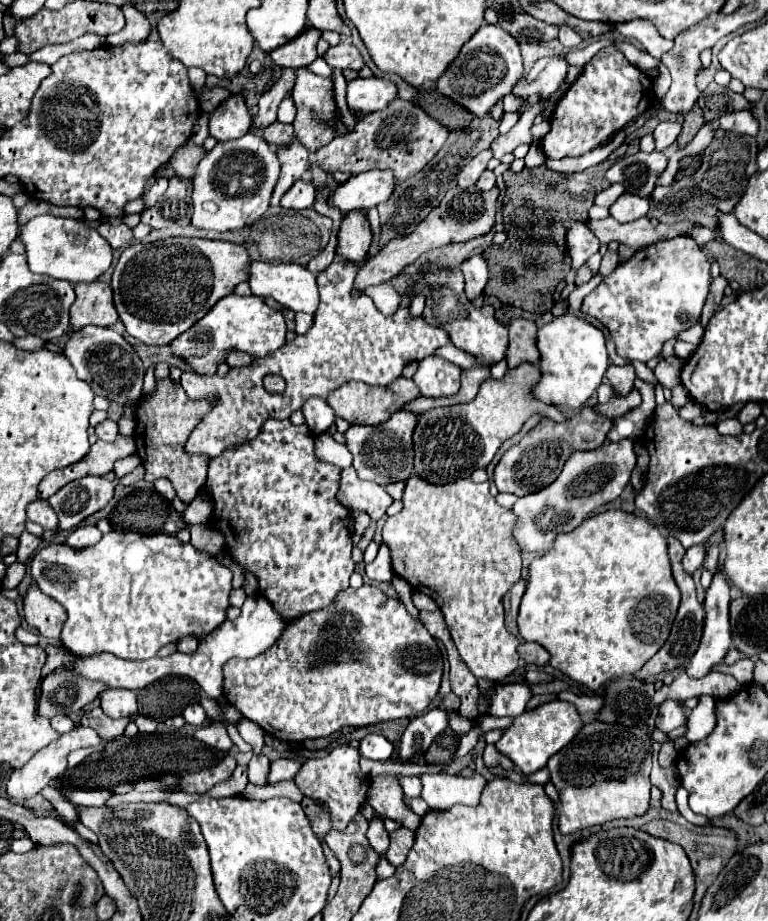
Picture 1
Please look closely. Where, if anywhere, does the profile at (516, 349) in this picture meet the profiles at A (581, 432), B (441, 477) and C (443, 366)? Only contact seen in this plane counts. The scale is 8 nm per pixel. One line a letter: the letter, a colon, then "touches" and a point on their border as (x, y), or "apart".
A: apart
B: touches (522, 363)
C: apart

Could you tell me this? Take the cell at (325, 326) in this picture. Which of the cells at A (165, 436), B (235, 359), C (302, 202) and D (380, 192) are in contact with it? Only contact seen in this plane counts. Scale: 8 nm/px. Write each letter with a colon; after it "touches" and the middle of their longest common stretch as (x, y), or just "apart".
A: touches (199, 420)
B: touches (242, 365)
C: apart
D: apart

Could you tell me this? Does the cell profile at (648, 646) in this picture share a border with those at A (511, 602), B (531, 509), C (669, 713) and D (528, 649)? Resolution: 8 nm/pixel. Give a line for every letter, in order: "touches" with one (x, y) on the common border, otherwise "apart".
A: touches (518, 610)
B: touches (562, 533)
C: apart
D: touches (541, 645)

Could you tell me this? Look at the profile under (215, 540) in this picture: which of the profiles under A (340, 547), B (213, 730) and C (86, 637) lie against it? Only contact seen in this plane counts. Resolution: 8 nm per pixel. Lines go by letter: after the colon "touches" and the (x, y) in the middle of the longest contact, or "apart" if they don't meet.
A: touches (222, 534)
B: apart
C: touches (202, 550)

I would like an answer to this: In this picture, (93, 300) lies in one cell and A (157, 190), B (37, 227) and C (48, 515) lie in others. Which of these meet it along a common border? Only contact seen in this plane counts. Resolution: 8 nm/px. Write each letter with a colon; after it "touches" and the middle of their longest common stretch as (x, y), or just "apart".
A: apart
B: touches (86, 282)
C: apart

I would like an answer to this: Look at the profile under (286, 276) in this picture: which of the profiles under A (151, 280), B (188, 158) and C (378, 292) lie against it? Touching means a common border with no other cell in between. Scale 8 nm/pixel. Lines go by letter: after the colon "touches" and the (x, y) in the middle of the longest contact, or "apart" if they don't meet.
A: touches (246, 271)
B: apart
C: apart

